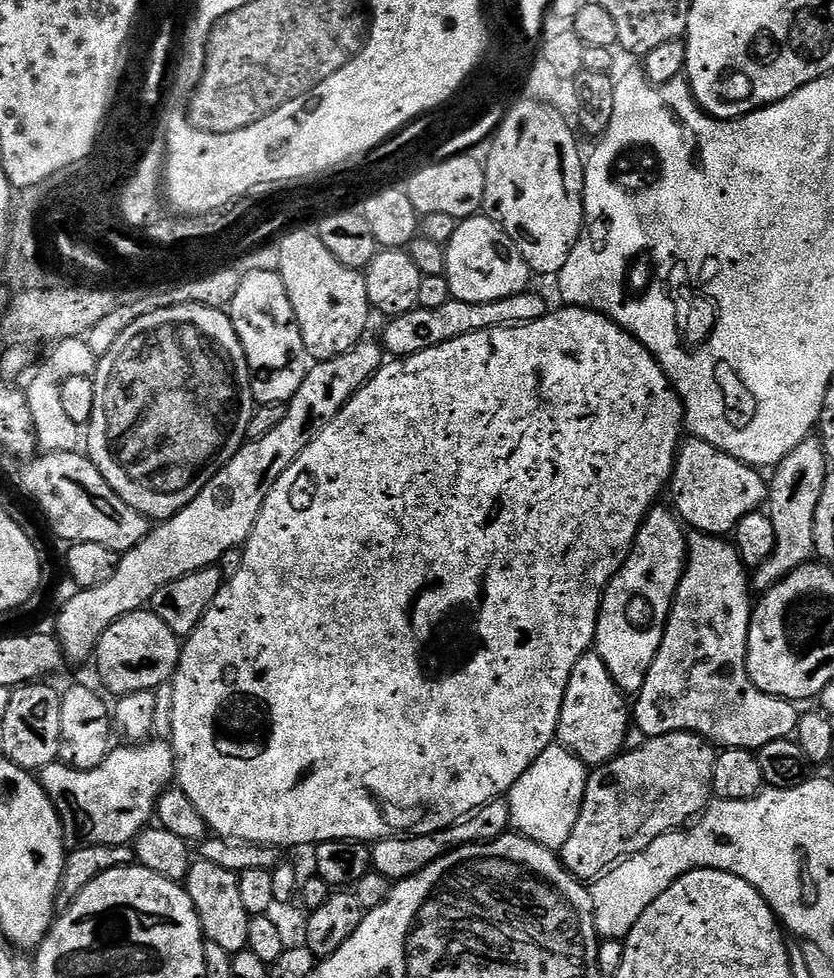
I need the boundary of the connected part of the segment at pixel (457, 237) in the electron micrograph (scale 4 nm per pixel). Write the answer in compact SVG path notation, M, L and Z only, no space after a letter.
M477 214L457 223L454 238L446 246L446 270L444 276L450 282L452 299L481 304L482 302L498 302L502 298L510 298L519 292L529 291L531 280L534 280L532 267L522 258L515 242L491 220L489 216Z

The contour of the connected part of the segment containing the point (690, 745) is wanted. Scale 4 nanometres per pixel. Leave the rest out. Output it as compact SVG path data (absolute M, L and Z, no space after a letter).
M671 732L665 736L650 736L642 746L615 756L610 763L597 767L588 777L588 793L578 822L566 846L558 849L561 864L569 874L581 882L591 882L605 876L611 868L626 858L646 850L654 838L691 825L713 799L712 779L716 765L717 749L708 740L692 732Z

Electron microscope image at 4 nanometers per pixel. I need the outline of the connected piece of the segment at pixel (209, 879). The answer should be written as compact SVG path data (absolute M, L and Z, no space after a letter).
M193 859L186 887L196 907L200 925L207 942L215 942L222 950L233 954L243 952L248 947L249 915L238 891L238 875L230 870L222 870L222 866L214 866L214 862Z

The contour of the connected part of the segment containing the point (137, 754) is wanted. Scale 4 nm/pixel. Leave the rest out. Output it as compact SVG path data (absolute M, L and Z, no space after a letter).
M149 738L135 746L123 746L124 748L120 748L120 746L113 747L107 758L102 762L102 766L98 766L94 770L86 770L83 772L82 770L78 770L77 768L72 767L72 765L63 762L57 762L40 769L38 773L39 782L46 790L46 794L52 800L52 805L56 808L56 813L60 815L60 823L64 825L65 837L72 838L72 836L77 836L77 838L80 839L77 841L83 842L84 844L131 845L136 837L153 823L156 814L156 803L160 801L161 794L167 792L170 785L176 779L176 756L172 753L172 745L167 739L156 739L157 738Z

